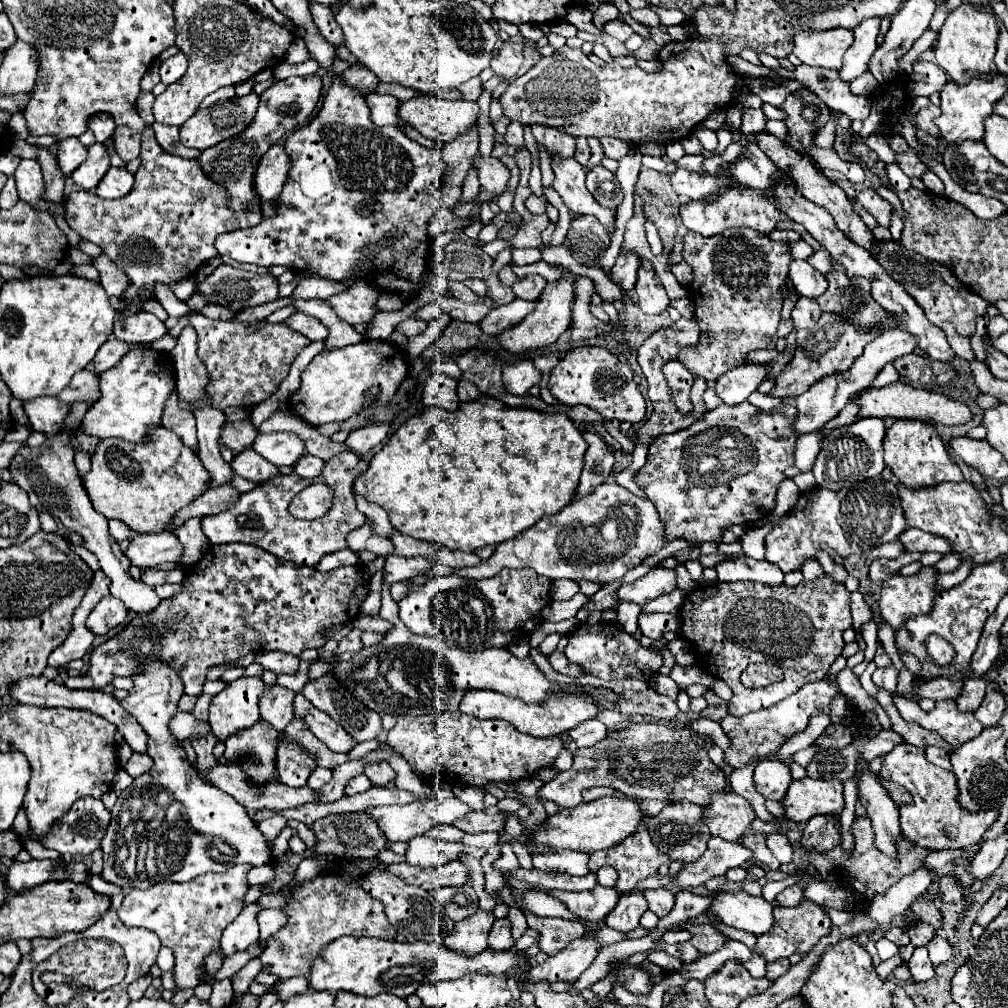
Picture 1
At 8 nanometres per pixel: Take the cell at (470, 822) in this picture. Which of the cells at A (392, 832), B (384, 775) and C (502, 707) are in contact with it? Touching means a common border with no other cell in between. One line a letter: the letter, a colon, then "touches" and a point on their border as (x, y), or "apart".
A: touches (462, 816)
B: apart
C: apart

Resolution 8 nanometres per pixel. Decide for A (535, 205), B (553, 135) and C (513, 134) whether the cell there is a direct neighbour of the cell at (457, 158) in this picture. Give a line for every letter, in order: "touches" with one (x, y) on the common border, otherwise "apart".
A: apart
B: apart
C: apart

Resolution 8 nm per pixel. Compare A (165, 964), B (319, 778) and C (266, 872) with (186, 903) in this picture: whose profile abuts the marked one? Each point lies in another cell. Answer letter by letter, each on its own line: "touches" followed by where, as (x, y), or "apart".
A: touches (172, 954)
B: apart
C: touches (247, 876)

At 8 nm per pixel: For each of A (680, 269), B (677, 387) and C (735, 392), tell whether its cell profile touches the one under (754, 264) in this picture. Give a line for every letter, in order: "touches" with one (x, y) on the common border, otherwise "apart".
A: touches (692, 270)
B: touches (685, 367)
C: touches (729, 369)

